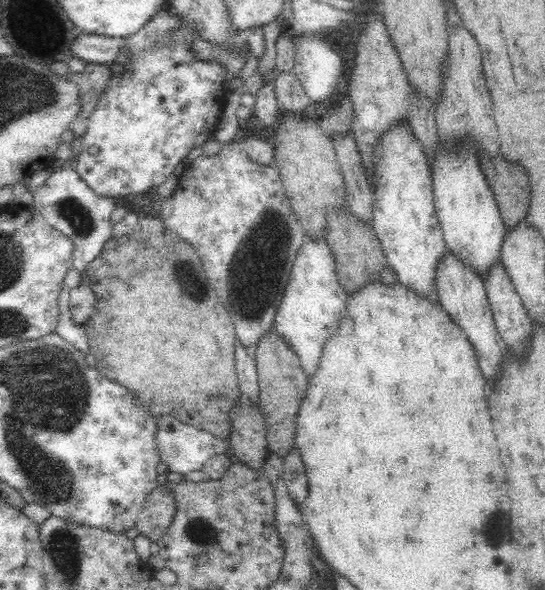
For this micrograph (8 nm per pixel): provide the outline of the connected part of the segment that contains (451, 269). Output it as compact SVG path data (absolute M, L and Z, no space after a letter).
M448 250L439 261L434 285L436 300L452 318L452 321L460 326L465 335L469 337L469 343L473 345L479 368L488 382L487 388L492 389L495 378L499 376L499 370L501 370L505 349L499 341L484 280Z

